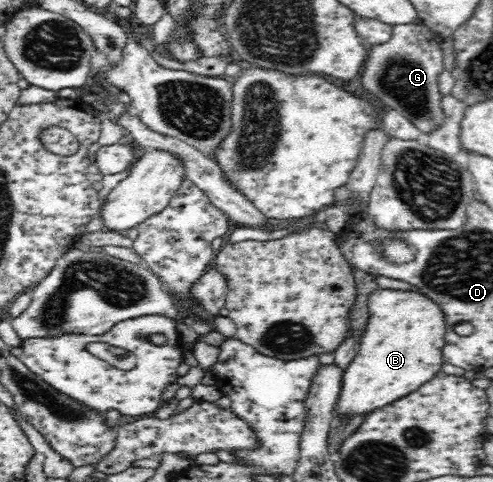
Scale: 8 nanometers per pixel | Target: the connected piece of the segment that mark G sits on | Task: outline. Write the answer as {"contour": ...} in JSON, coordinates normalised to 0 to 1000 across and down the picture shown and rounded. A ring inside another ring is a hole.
{"contour":[[[854,46],[799,52],[787,87],[748,95],[736,133],[740,143],[730,154],[740,187],[868,280],[880,276],[905,247],[895,220],[901,197],[890,189],[888,172],[888,160],[901,145],[901,112],[890,98],[895,83],[899,75]]]}

